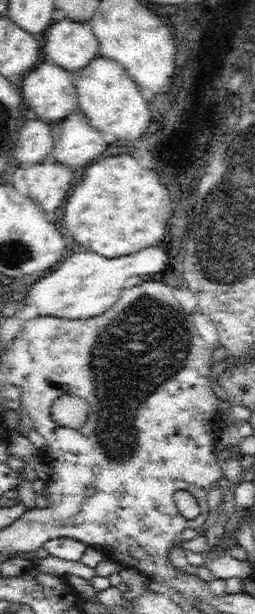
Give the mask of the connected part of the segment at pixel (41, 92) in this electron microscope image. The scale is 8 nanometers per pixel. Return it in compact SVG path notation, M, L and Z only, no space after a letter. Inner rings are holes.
M42 56L25 74L22 96L38 117L57 121L78 105L72 72L56 61Z

